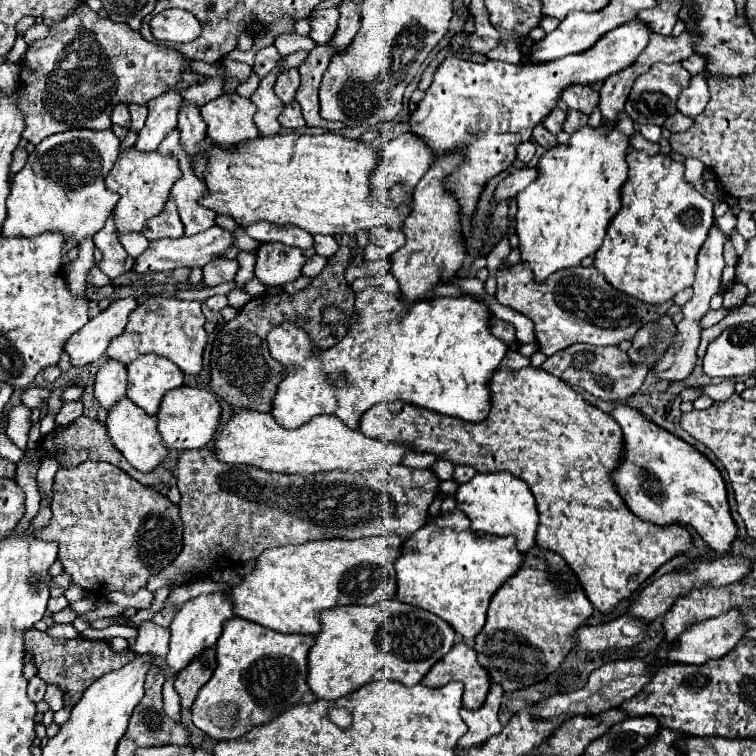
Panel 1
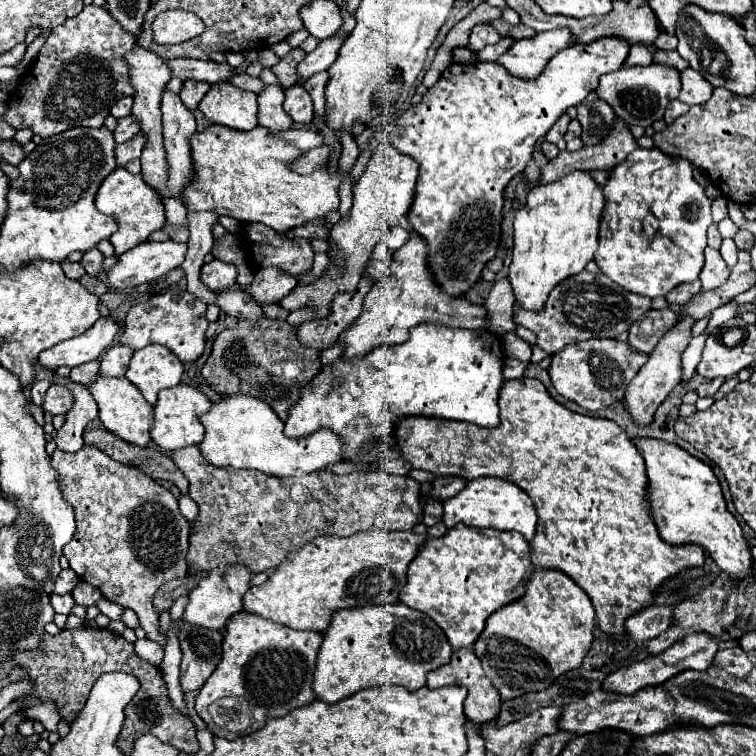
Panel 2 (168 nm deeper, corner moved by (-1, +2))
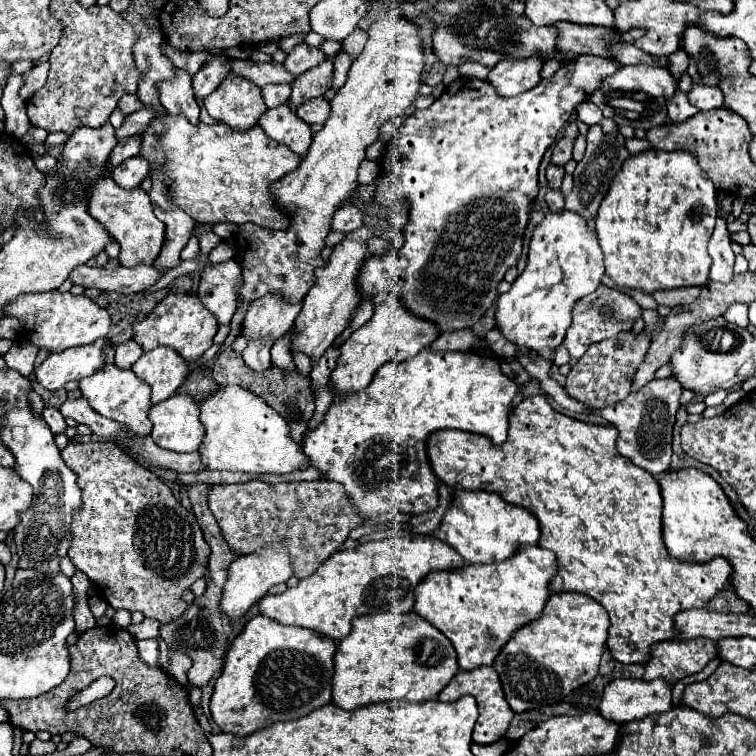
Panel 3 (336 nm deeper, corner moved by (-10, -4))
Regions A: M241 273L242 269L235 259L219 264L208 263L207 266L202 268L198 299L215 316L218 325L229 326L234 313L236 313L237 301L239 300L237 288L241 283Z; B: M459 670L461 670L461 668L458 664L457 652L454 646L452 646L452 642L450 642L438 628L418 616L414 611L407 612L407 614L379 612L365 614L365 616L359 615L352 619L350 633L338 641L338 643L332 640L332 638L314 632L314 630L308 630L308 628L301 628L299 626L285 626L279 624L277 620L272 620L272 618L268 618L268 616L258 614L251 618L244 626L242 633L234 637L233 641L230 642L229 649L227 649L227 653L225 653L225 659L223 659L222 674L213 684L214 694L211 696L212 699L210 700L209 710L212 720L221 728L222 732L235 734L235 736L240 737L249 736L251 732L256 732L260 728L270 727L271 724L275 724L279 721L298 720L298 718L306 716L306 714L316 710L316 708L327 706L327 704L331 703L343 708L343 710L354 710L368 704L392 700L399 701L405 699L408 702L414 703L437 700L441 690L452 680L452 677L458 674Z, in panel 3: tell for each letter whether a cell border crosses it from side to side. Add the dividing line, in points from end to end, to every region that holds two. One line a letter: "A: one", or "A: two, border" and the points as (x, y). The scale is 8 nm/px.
A: one
B: two, border (337, 643), (333, 656), (331, 702)

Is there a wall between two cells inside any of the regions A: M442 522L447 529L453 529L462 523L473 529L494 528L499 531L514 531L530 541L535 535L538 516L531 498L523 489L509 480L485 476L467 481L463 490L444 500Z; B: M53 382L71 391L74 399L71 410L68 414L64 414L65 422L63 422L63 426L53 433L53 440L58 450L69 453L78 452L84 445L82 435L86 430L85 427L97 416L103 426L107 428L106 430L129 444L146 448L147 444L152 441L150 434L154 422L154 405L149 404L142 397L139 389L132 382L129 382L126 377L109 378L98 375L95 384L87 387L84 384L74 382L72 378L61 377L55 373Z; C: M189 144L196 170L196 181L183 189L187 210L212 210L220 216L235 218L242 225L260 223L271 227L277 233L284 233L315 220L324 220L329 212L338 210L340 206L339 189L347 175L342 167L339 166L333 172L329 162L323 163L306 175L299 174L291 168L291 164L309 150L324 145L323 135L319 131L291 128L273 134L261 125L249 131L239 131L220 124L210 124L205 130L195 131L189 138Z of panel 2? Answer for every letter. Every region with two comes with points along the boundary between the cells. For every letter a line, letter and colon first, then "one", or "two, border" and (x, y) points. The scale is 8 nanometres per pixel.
A: one
B: two, border (88, 387), (88, 392), (96, 402), (98, 415)
C: one

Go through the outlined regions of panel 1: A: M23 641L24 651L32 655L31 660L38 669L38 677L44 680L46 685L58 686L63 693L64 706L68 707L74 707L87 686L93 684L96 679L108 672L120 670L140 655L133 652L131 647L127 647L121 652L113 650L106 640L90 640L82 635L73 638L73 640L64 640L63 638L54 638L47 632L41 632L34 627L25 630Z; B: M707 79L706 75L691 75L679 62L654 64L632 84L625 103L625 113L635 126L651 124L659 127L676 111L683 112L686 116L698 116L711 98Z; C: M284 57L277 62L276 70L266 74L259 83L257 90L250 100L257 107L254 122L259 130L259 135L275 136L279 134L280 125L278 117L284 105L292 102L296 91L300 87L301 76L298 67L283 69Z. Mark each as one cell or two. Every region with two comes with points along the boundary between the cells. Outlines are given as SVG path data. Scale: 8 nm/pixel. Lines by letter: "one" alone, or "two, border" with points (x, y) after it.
A: one
B: two, border (691, 75), (688, 84), (678, 94), (676, 101), (677, 110)
C: two, border (282, 69), (278, 72), (272, 89), (284, 104)

